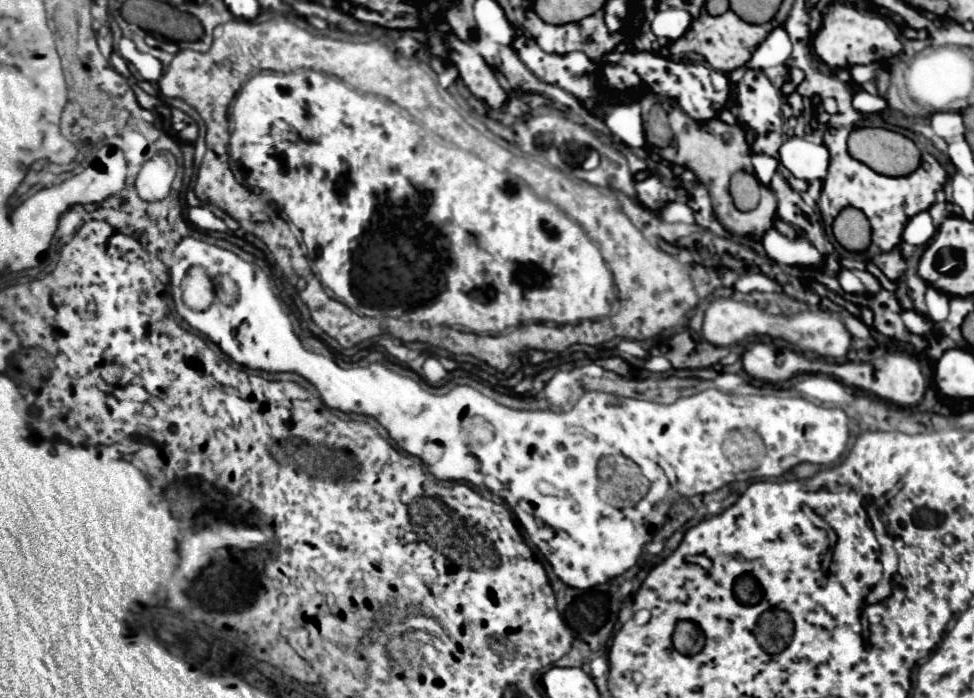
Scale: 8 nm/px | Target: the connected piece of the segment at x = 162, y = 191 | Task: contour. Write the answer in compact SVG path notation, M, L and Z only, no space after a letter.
M158 152L148 162L144 162L142 170L136 178L138 196L146 202L156 202L168 196L172 180L176 176L178 164L172 152Z

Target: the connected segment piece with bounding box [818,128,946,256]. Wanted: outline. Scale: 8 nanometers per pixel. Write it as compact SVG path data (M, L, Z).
M828 128L824 134L824 144L830 152L830 168L828 168L828 176L824 178L818 208L822 212L822 220L826 228L832 226L834 218L842 208L846 206L860 208L872 226L872 244L866 250L866 256L876 256L880 252L888 252L894 246L898 246L902 242L902 230L906 222L914 214L928 210L934 204L936 192L946 182L946 172L942 164L932 156L932 162L924 162L918 170L914 170L908 176L894 178L894 176L878 174L864 162L850 156L846 146L848 134L850 134L850 128Z

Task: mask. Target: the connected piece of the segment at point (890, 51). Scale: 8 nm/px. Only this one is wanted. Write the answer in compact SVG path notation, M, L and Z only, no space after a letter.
M834 2L824 10L822 28L814 38L814 52L832 68L848 68L854 64L884 62L900 54L902 44L898 36L890 30L886 18L876 14L862 14L854 6L844 2Z

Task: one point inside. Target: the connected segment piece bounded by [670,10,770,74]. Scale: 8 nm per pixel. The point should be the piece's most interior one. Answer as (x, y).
(726, 42)

